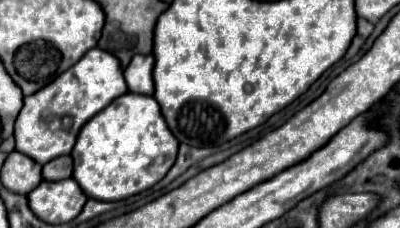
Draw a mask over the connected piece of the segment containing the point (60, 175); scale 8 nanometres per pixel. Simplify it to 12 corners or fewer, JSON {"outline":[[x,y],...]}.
{"outline":[[71,156],[43,166],[45,180],[65,180],[73,174]]}

